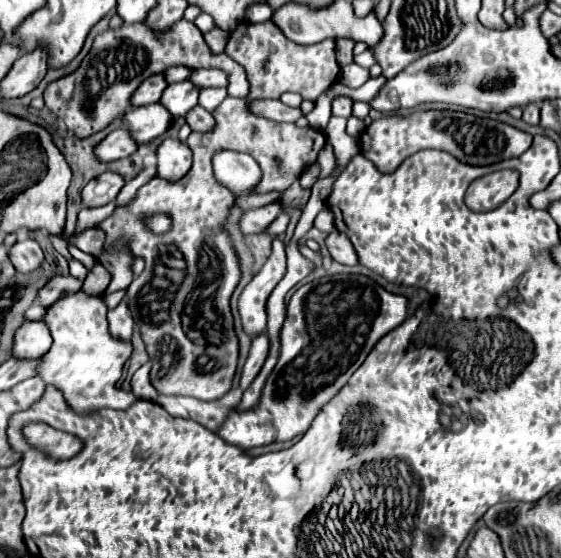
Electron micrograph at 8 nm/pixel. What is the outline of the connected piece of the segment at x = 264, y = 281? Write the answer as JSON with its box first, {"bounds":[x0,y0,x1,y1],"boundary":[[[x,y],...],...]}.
{"bounds":[239,239,285,337],"boundary":[[[273,239],[273,255],[261,267],[261,271],[251,279],[251,283],[243,289],[239,297],[239,315],[243,323],[243,331],[249,337],[257,337],[265,331],[267,315],[265,303],[275,285],[285,275],[285,245],[281,239]]]}

